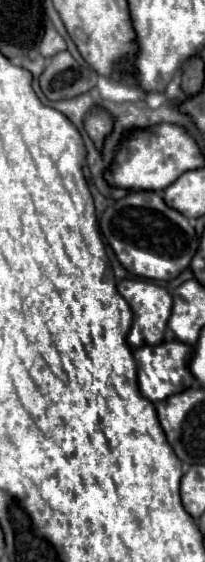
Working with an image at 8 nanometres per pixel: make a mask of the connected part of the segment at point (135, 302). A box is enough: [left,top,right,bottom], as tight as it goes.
[118,278,172,346]

